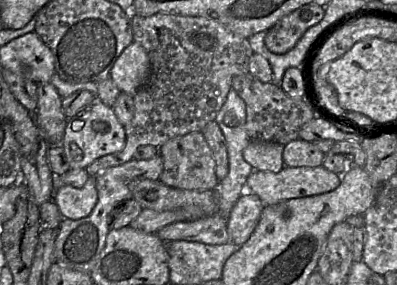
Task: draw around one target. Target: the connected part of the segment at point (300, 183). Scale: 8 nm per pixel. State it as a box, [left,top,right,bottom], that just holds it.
[246,165,342,206]

